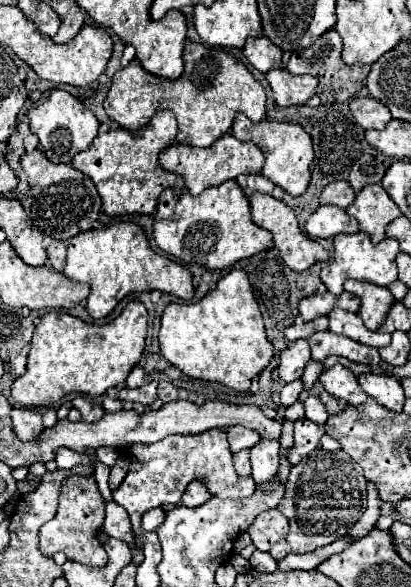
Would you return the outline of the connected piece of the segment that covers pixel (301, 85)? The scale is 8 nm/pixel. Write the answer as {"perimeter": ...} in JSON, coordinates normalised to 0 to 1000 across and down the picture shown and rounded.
{"perimeter":[[[664,118],[645,124],[650,141],[659,145],[664,169],[679,182],[737,179],[752,165],[766,162],[771,135],[757,128],[708,128],[698,118]]]}

